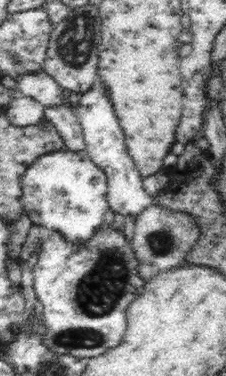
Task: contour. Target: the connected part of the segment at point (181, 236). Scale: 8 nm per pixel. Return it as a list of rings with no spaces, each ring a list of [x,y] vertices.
[[[152,203],[137,215],[133,238],[130,242],[139,263],[138,274],[142,280],[151,279],[163,270],[177,268],[184,262],[186,254],[197,242],[199,236],[195,219],[196,217],[189,213],[172,211]]]

